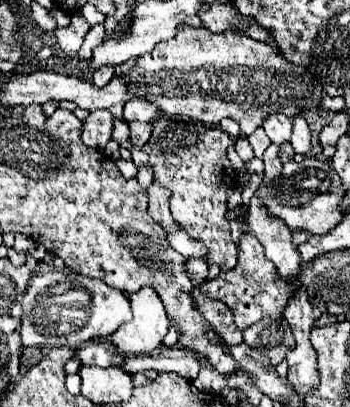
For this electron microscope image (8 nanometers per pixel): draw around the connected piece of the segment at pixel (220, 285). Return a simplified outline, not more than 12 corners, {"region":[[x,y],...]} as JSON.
{"region":[[254,235],[238,265],[200,291],[226,303],[240,331],[282,319],[294,283],[278,279]]}

